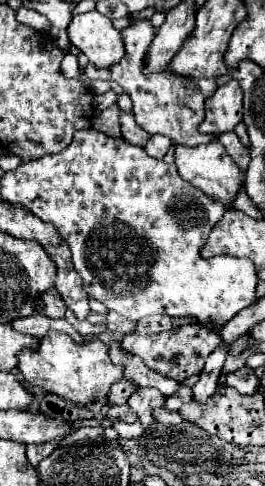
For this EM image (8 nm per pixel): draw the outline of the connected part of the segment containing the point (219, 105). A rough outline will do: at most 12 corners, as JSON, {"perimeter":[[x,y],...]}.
{"perimeter":[[235,79],[205,101],[201,133],[221,135],[243,121]]}

